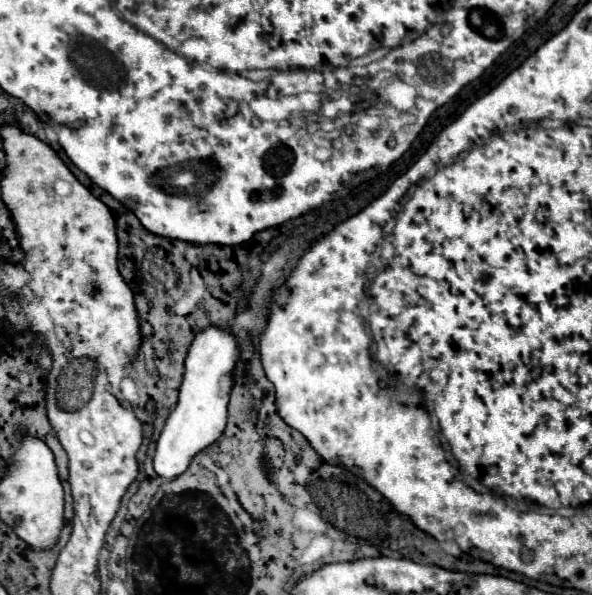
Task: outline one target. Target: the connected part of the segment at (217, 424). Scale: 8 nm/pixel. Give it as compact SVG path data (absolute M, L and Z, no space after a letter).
M216 325L200 331L186 355L186 371L180 387L180 399L176 409L168 415L162 435L154 453L154 471L164 481L172 481L180 477L196 451L214 443L226 427L226 407L230 399L230 391L234 385L232 371L238 361L238 339L228 329L220 329Z

